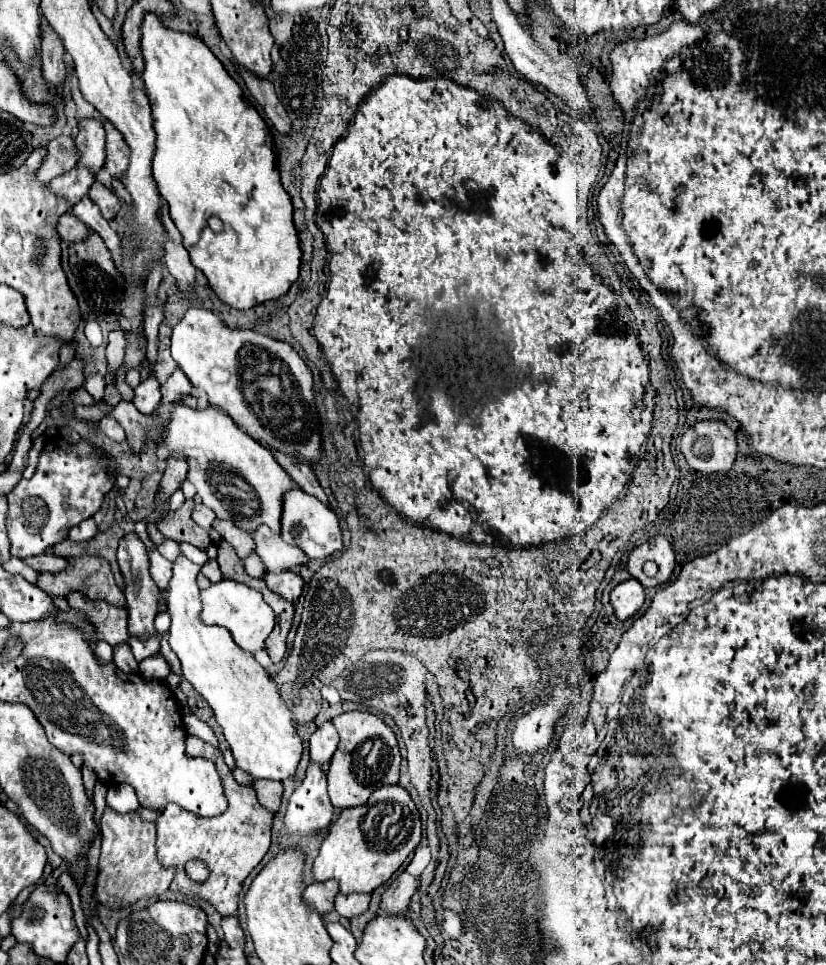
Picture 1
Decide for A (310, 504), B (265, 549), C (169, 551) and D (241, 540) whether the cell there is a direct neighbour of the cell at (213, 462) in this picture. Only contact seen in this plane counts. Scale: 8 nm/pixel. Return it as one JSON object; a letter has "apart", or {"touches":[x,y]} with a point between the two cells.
{"A":{"touches":[281,507]},"B":{"touches":[267,526]},"C":"apart","D":{"touches":[232,523]}}

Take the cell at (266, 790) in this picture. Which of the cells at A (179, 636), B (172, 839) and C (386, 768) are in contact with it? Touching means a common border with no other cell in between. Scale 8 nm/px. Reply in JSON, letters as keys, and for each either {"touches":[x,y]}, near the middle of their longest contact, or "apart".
{"A":{"touches":[268,779]},"B":{"touches":[259,800]},"C":"apart"}

